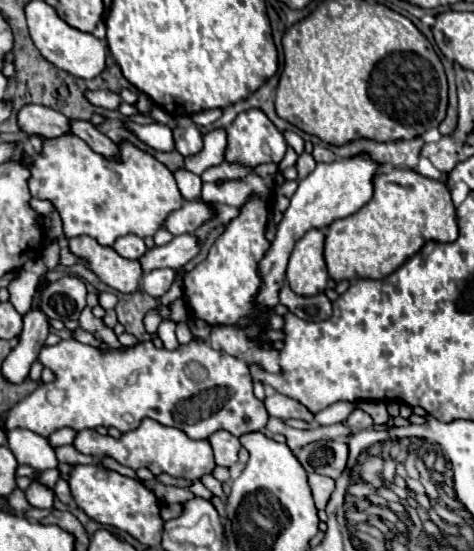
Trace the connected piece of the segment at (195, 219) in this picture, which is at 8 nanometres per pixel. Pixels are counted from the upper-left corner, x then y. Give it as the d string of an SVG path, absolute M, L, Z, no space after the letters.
M192 200L192 202L184 202L182 208L170 212L164 220L164 228L168 232L172 232L174 236L178 234L192 234L196 232L196 228L208 220L212 216L212 208L204 202L198 202L198 200Z

